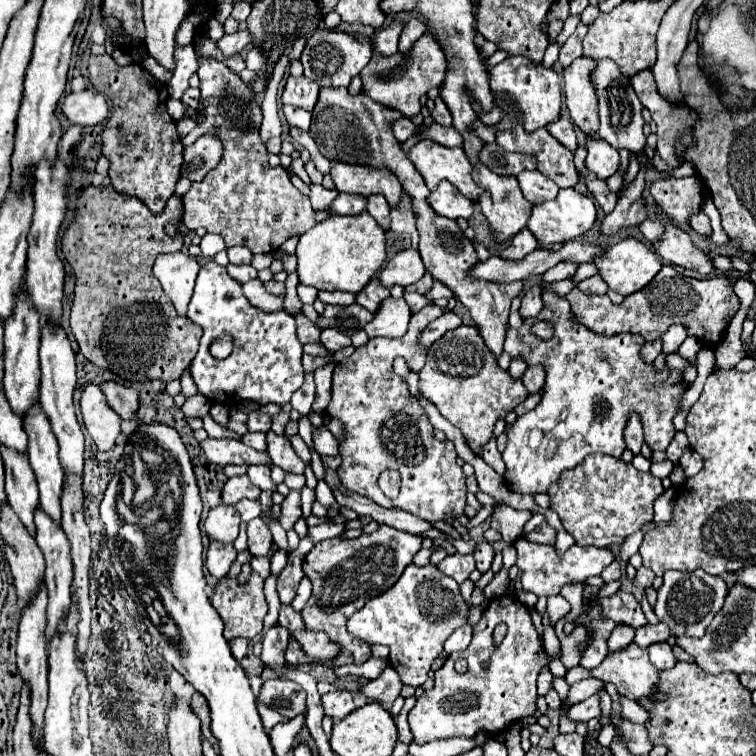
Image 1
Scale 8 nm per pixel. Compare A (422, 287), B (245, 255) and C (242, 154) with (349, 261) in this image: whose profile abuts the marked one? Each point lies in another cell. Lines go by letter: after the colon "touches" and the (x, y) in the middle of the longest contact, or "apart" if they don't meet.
A: apart
B: apart
C: touches (315, 224)

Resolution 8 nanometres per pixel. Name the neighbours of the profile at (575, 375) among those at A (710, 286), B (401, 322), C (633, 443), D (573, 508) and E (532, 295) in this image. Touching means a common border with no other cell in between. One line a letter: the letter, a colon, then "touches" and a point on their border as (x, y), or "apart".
A: touches (592, 329)
B: apart
C: touches (626, 423)
D: touches (580, 463)
E: touches (541, 308)

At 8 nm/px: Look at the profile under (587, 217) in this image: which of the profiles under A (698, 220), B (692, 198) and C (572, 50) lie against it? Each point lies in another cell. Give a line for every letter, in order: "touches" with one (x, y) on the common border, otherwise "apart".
A: apart
B: apart
C: apart

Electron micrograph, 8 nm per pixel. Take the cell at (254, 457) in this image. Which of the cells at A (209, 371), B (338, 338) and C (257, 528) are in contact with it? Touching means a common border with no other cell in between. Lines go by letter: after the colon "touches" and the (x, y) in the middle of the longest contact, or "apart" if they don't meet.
A: apart
B: apart
C: apart

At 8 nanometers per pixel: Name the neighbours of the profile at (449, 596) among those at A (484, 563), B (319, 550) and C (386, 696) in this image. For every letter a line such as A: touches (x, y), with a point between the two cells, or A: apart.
A: apart
B: touches (363, 606)
C: touches (397, 674)

